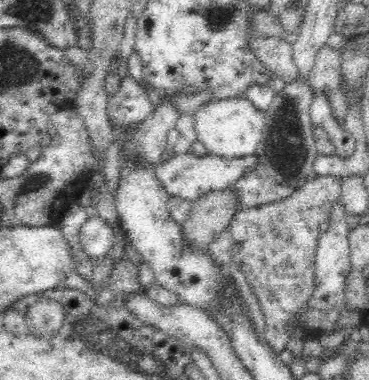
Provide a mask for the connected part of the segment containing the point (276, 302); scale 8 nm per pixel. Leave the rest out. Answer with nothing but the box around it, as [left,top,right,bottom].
[227,174,340,354]

